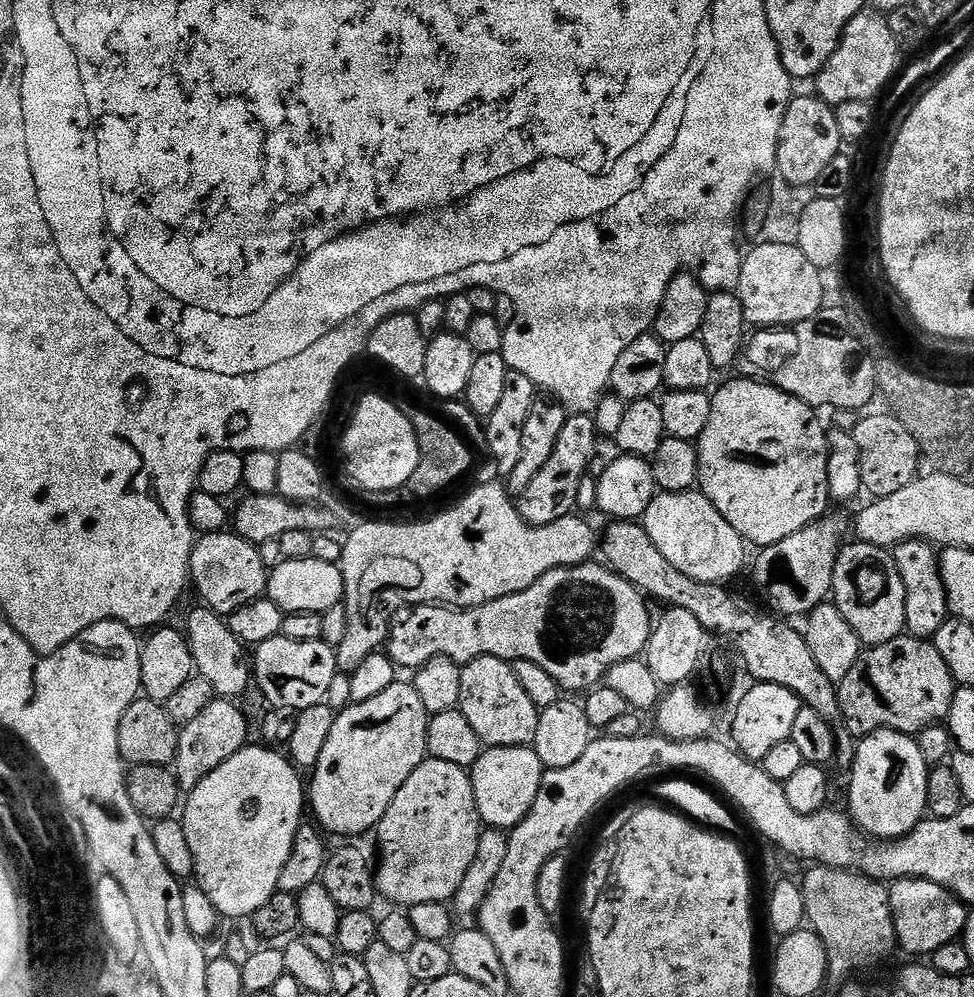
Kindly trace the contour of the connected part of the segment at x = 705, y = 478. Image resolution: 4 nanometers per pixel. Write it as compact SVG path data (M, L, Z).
M735 378L729 384L721 386L711 397L712 409L710 410L709 421L706 422L705 429L702 430L698 443L696 444L696 453L698 454L698 470L700 479L698 481L699 491L703 492L704 497L716 507L718 514L738 530L738 534L749 545L756 544L757 549L769 548L782 538L790 538L790 534L798 534L806 526L810 526L815 520L820 519L829 511L830 497L828 495L828 479L826 478L826 466L828 465L828 432L825 425L820 425L817 409L811 404L802 402L782 390L778 390L772 384L763 384L760 380L749 380L747 378Z

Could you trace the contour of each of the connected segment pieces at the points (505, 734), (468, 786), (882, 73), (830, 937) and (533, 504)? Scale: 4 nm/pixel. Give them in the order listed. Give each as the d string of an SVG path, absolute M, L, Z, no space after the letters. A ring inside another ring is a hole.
M483 656L461 667L462 694L458 709L470 722L481 745L489 748L527 748L538 734L538 718L541 709L530 702L526 690L522 690L514 675L512 664L502 658Z
M424 759L418 770L414 770L414 774L402 782L402 790L394 794L390 810L386 810L375 829L374 837L380 843L380 865L377 863L374 868L377 893L383 899L385 896L392 906L404 910L426 902L442 904L451 901L466 870L470 870L470 862L474 862L474 854L478 854L481 831L482 821L474 802L474 786L469 769L454 766L454 762Z
M875 10L859 12L854 18L850 18L836 49L814 77L815 95L833 106L842 102L875 101L875 96L893 83L901 67L900 55L902 49L894 34L890 34L887 15Z
M823 866L809 868L812 869L802 879L807 923L826 946L829 977L847 981L851 972L860 972L886 959L897 947L888 888L859 872Z
M569 415L562 426L562 434L558 434L558 442L554 442L554 454L550 454L546 466L534 474L534 482L530 482L518 498L520 517L526 523L530 526L550 526L550 522L558 522L558 518L566 518L577 511L578 482L588 475L588 463L597 435L596 422L591 415Z

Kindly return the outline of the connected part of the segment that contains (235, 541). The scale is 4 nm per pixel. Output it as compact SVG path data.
M223 530L201 535L193 543L188 571L197 594L204 599L201 601L213 612L228 618L265 595L270 569L262 564L257 545L236 535L235 531Z

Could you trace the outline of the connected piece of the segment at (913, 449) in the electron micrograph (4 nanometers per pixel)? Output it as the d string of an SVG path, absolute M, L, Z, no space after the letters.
M885 414L885 416L867 417L865 415L851 433L854 442L858 444L863 491L869 492L869 497L879 498L895 494L896 491L902 490L902 486L916 479L921 471L922 457L918 442L914 442L914 434L910 434L910 430L906 430L906 426L902 426L902 422L898 422L896 416Z

